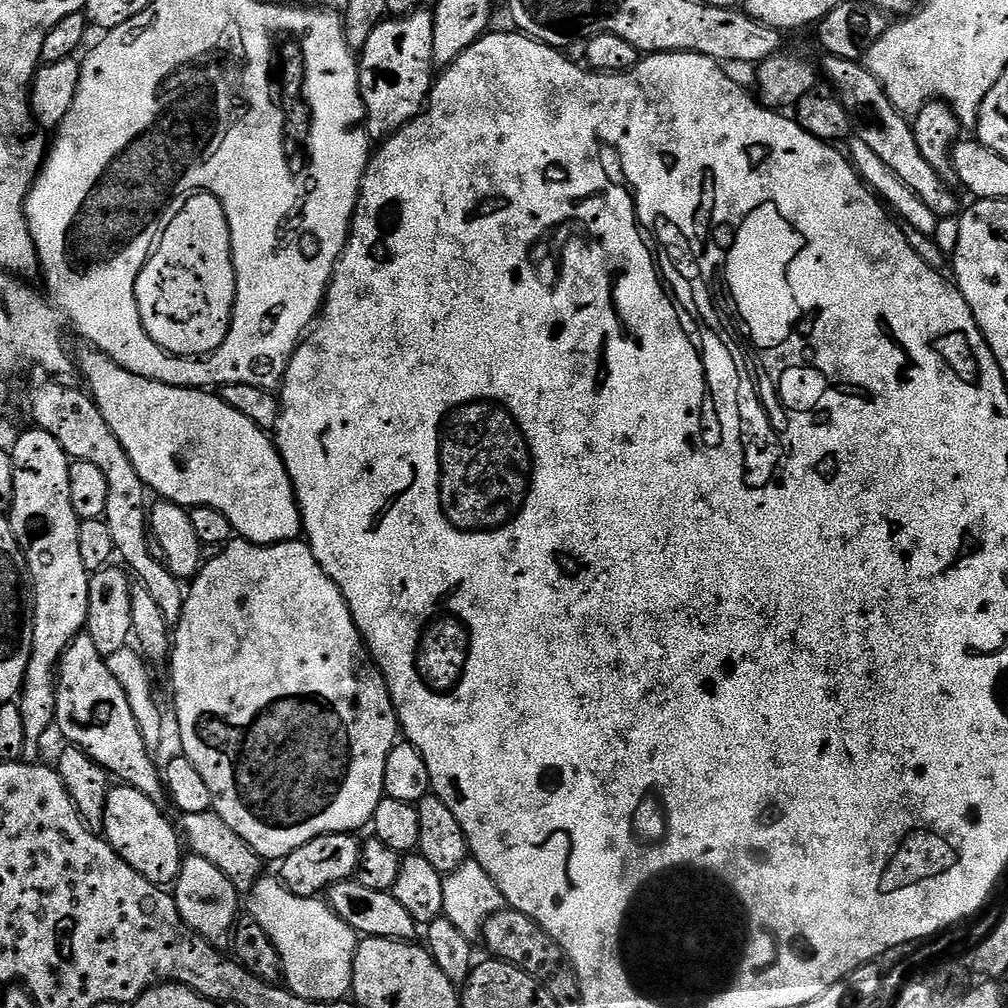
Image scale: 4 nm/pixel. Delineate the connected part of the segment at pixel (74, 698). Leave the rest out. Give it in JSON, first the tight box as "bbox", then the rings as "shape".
{"bbox":[55,634,165,802],"shape":[[[81,634],[73,638],[70,646],[62,654],[60,667],[56,670],[56,718],[55,731],[60,731],[68,739],[67,743],[74,748],[80,748],[98,766],[102,766],[117,781],[123,782],[127,787],[146,794],[146,798],[160,802],[165,799],[164,778],[161,769],[156,768],[152,761],[150,749],[146,746],[142,734],[138,730],[138,724],[134,718],[134,712],[130,710],[130,702],[126,698],[126,690],[122,690],[122,684],[114,674],[110,674],[110,666],[105,656],[98,654],[98,648],[94,646],[94,638],[87,634]]]}

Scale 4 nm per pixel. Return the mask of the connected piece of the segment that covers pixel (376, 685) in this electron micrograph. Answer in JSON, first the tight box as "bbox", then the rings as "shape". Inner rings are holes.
{"bbox":[170,539,398,862],"shape":[[[233,539],[223,545],[212,561],[205,563],[196,573],[184,598],[180,621],[174,625],[174,639],[170,653],[172,664],[172,696],[176,699],[176,728],[180,731],[179,751],[202,774],[210,789],[212,811],[217,812],[249,844],[256,855],[265,861],[279,862],[286,854],[306,846],[319,836],[331,832],[359,833],[360,827],[372,819],[378,802],[384,799],[386,758],[398,742],[398,721],[384,675],[372,660],[368,645],[360,636],[358,626],[348,609],[346,598],[318,566],[318,558],[303,539],[287,540],[285,544],[251,544],[249,540]]]}

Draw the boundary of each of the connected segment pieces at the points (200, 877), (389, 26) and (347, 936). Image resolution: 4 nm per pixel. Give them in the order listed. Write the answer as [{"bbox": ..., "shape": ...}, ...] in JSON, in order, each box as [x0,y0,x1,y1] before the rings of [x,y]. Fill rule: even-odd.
[{"bbox":[174,854,242,949],"shape":[[[195,854],[185,855],[181,859],[180,872],[174,881],[174,895],[176,897],[176,905],[178,906],[178,914],[189,932],[215,946],[217,949],[227,949],[227,944],[229,947],[230,941],[234,936],[234,929],[238,923],[236,911],[239,908],[241,911],[242,908],[242,896],[238,889],[232,885],[232,880],[226,878],[226,874],[222,870],[218,870],[218,866],[214,866],[212,862],[206,862],[206,858],[201,856]]]},{"bbox":[359,10,434,142],"shape":[[[421,10],[407,14],[396,14],[386,18],[366,38],[366,46],[359,49],[360,93],[364,99],[366,127],[373,141],[383,142],[399,130],[415,120],[424,111],[428,94],[434,83],[434,22],[432,12]]]},{"bbox":[246,878,358,1000],"shape":[[[261,878],[247,889],[246,912],[251,920],[258,922],[266,934],[270,934],[270,942],[280,955],[283,983],[294,994],[307,1000],[343,1000],[352,991],[352,963],[358,943],[358,934],[323,899],[311,896],[290,894],[279,879]]]}]

